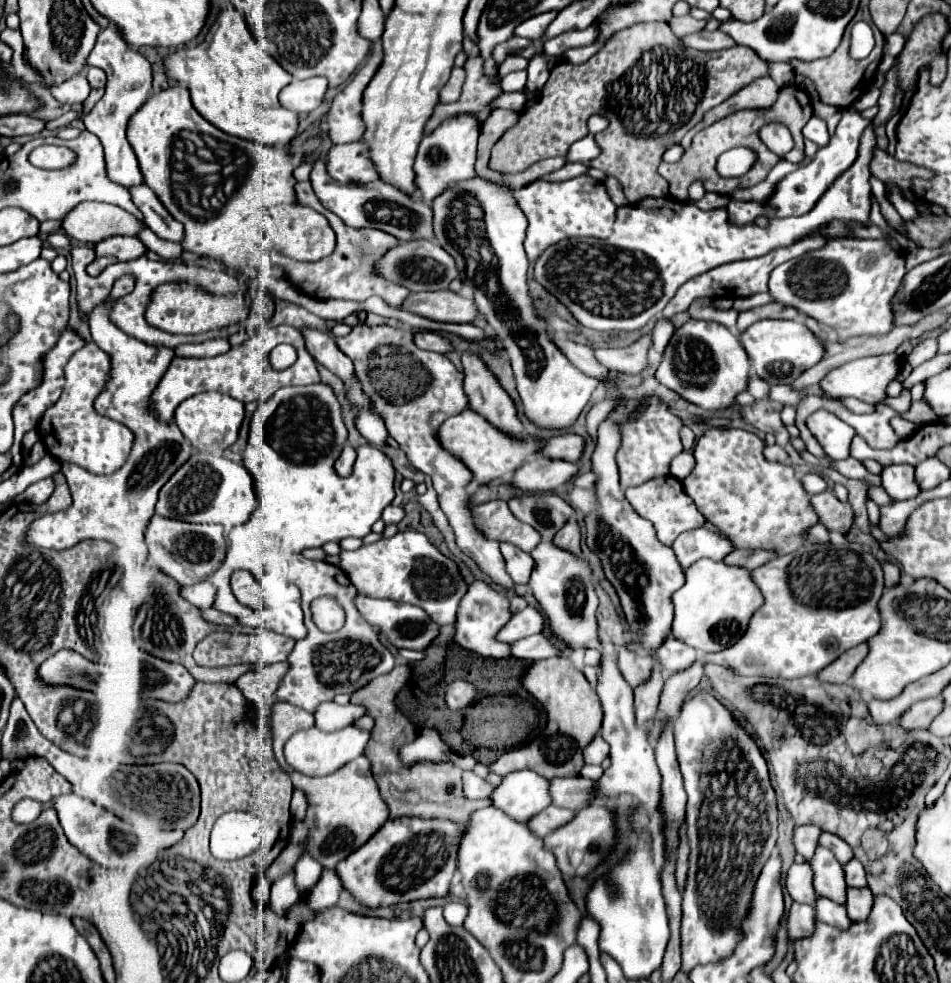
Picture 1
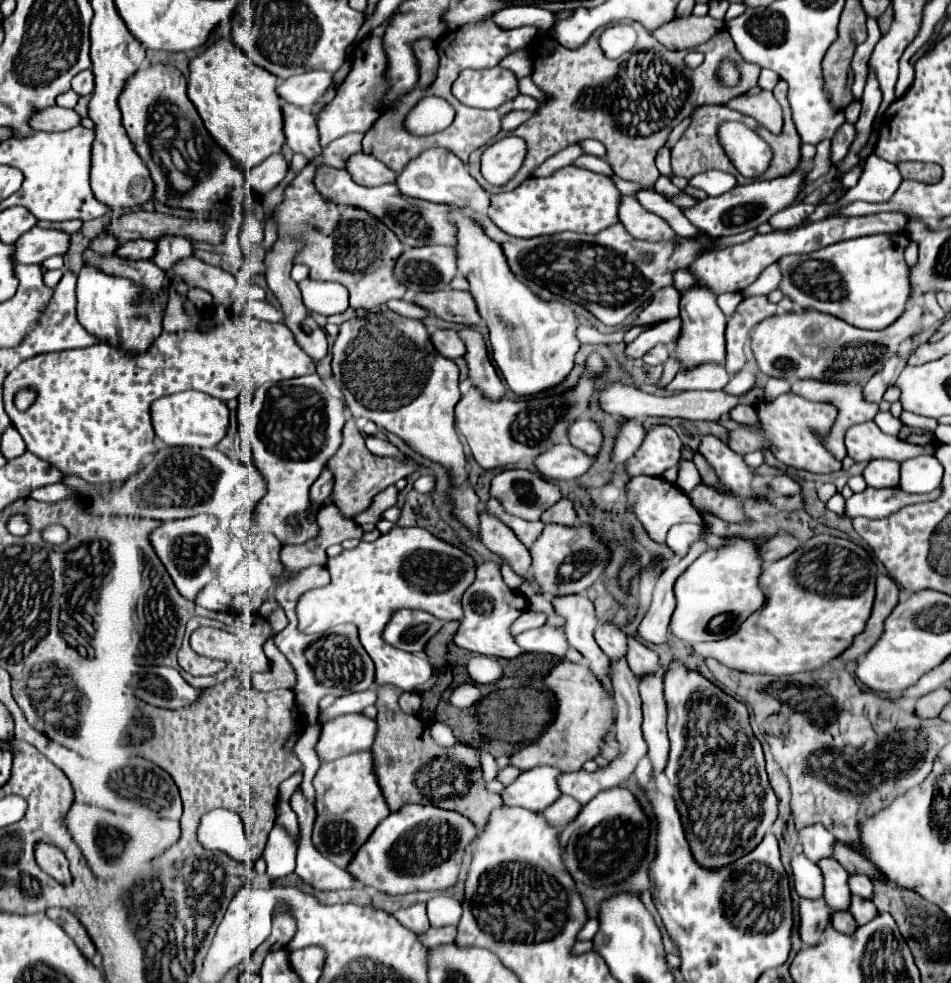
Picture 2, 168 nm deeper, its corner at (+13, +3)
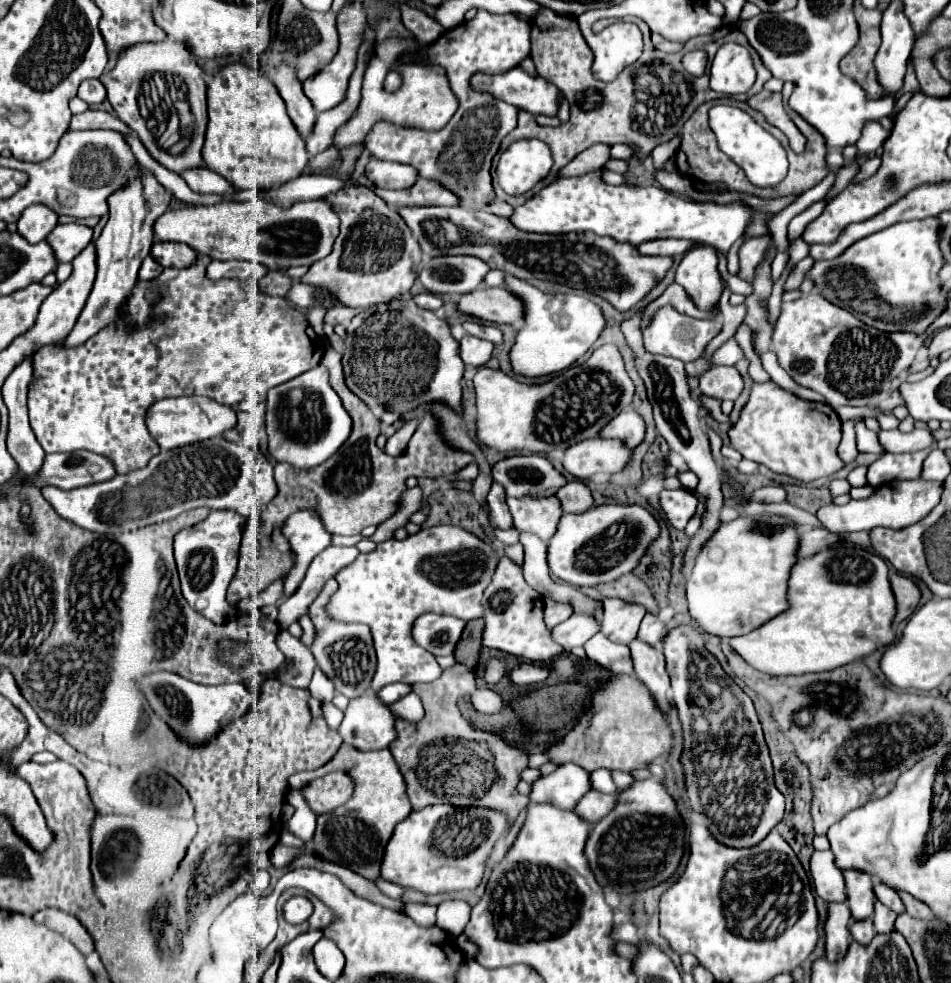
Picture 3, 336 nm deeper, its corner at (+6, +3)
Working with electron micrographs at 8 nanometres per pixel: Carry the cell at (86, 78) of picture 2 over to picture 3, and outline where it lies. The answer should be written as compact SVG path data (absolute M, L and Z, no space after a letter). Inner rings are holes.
M88 79L88 81L84 81L84 83L80 85L78 97L80 97L82 101L86 101L88 105L92 105L92 103L102 103L102 101L106 99L106 89L104 89L104 85L102 85L98 79Z

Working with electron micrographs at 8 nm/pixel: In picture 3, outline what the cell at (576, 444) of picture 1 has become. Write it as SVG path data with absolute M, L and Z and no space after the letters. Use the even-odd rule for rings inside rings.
M628 409L624 413L620 413L616 419L612 419L602 431L600 435L602 437L616 437L616 439L622 439L628 447L638 447L644 439L644 419L642 415L638 415L636 411Z

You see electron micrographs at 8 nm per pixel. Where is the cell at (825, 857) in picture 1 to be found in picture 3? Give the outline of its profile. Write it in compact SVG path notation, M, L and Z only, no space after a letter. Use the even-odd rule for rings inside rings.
M844 871L846 889L848 889L848 905L852 917L856 921L872 917L872 905L876 903L876 895L872 893L872 877L862 871Z

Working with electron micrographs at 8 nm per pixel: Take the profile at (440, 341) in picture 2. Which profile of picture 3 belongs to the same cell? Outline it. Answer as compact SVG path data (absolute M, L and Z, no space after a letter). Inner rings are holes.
M464 337L460 341L460 357L468 367L482 367L496 355L496 345L478 337Z

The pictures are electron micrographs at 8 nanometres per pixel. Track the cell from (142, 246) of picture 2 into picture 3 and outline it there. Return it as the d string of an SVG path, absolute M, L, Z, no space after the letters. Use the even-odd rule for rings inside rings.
M154 243L152 257L162 267L186 269L186 267L192 267L196 263L198 253L194 249L190 249L186 243Z

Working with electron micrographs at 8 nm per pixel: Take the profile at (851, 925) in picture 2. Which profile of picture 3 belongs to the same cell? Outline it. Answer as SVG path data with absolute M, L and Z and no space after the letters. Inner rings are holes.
M864 919L864 921L852 923L850 933L852 933L852 937L854 937L860 945L868 945L868 943L872 941L872 937L876 935L876 929L874 929L874 925L872 925L870 919Z

